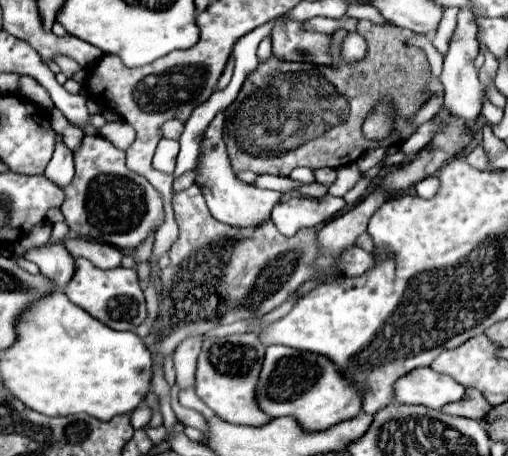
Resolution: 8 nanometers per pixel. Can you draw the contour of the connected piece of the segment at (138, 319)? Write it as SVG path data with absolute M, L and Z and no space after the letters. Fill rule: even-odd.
M78 258L76 274L70 284L64 288L64 294L80 308L84 308L90 316L110 326L112 330L136 330L146 320L146 302L144 292L138 284L138 274L132 268L114 268L100 270L92 262Z

